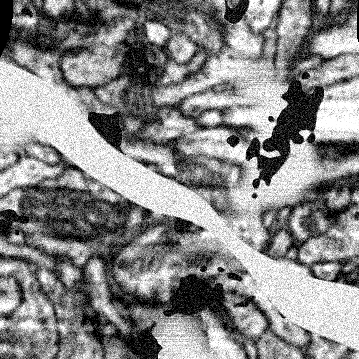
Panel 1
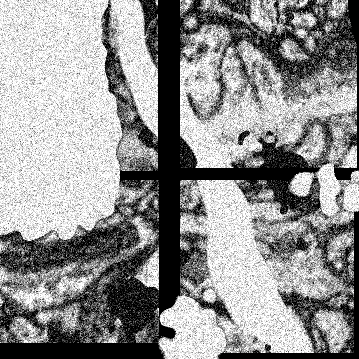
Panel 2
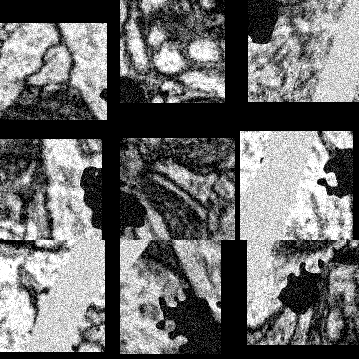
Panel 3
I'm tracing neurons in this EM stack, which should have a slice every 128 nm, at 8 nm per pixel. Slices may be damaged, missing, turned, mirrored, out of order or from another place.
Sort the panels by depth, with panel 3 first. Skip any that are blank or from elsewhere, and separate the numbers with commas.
3, 2, 1

